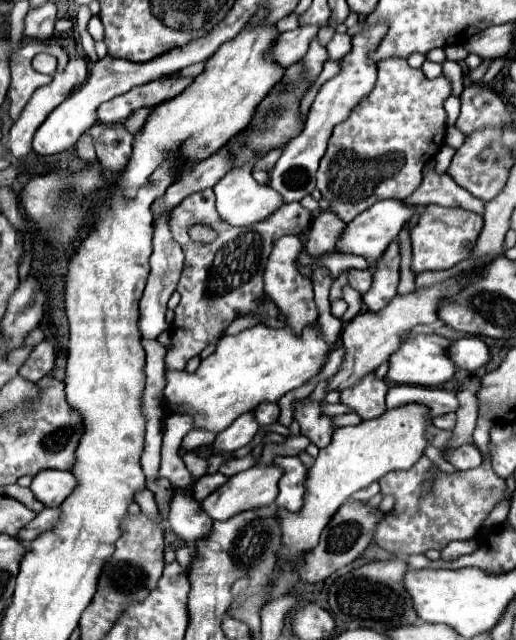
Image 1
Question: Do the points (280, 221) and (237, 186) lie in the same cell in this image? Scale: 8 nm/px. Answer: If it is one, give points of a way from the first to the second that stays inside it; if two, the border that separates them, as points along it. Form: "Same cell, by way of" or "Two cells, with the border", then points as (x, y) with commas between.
Two cells, with the border (213, 189), (219, 216), (225, 222), (231, 224), (231, 226), (236, 227), (254, 226), (257, 222), (270, 218), (271, 214), (274, 214), (286, 203)

